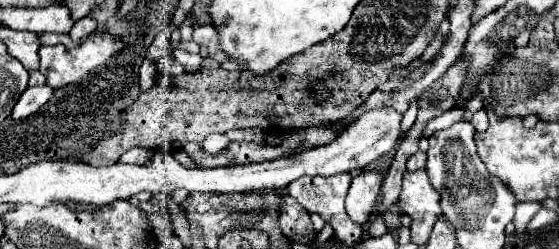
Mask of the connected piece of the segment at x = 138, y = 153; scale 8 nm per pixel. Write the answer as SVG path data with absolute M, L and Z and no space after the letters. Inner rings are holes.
M134 147L122 155L119 159L121 163L144 165L153 155L153 151L145 148Z

